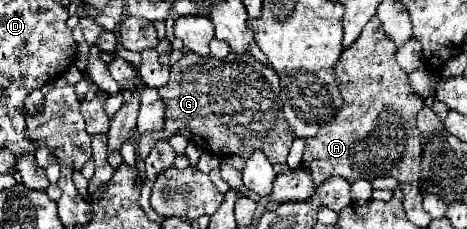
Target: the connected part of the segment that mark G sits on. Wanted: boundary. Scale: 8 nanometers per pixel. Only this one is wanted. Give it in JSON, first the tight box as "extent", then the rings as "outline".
{"extent":[137,51,295,163],"outline":[[[185,51],[171,67],[169,83],[159,89],[159,95],[167,105],[165,131],[139,135],[137,153],[141,159],[147,159],[151,147],[159,139],[183,135],[203,151],[211,151],[219,157],[239,155],[249,159],[253,151],[263,151],[271,163],[285,163],[295,135],[283,115],[279,77],[253,55],[237,57],[235,53],[229,53],[225,61],[221,61]]]}

